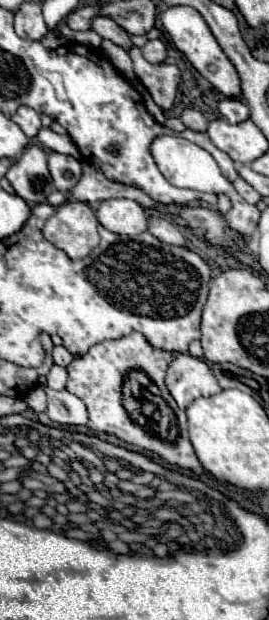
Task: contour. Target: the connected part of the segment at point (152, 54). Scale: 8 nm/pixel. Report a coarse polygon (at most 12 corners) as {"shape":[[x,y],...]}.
{"shape":[[161,39],[148,40],[140,50],[152,64],[162,64],[167,47]]}

